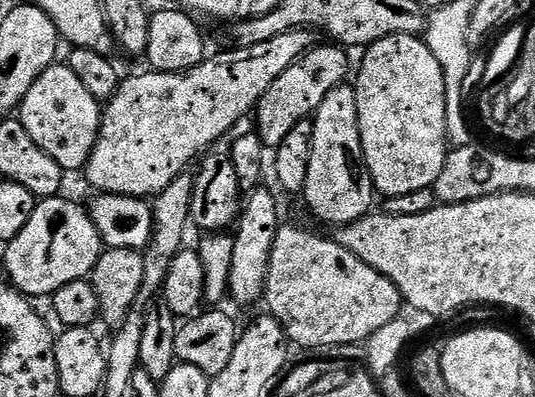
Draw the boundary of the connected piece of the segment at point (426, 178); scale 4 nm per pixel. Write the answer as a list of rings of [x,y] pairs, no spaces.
[[[420,35],[388,36],[364,49],[361,69],[357,72],[357,109],[359,138],[373,179],[373,187],[382,197],[412,194],[414,190],[432,188],[443,170],[447,155],[447,98],[439,58],[431,54]]]

